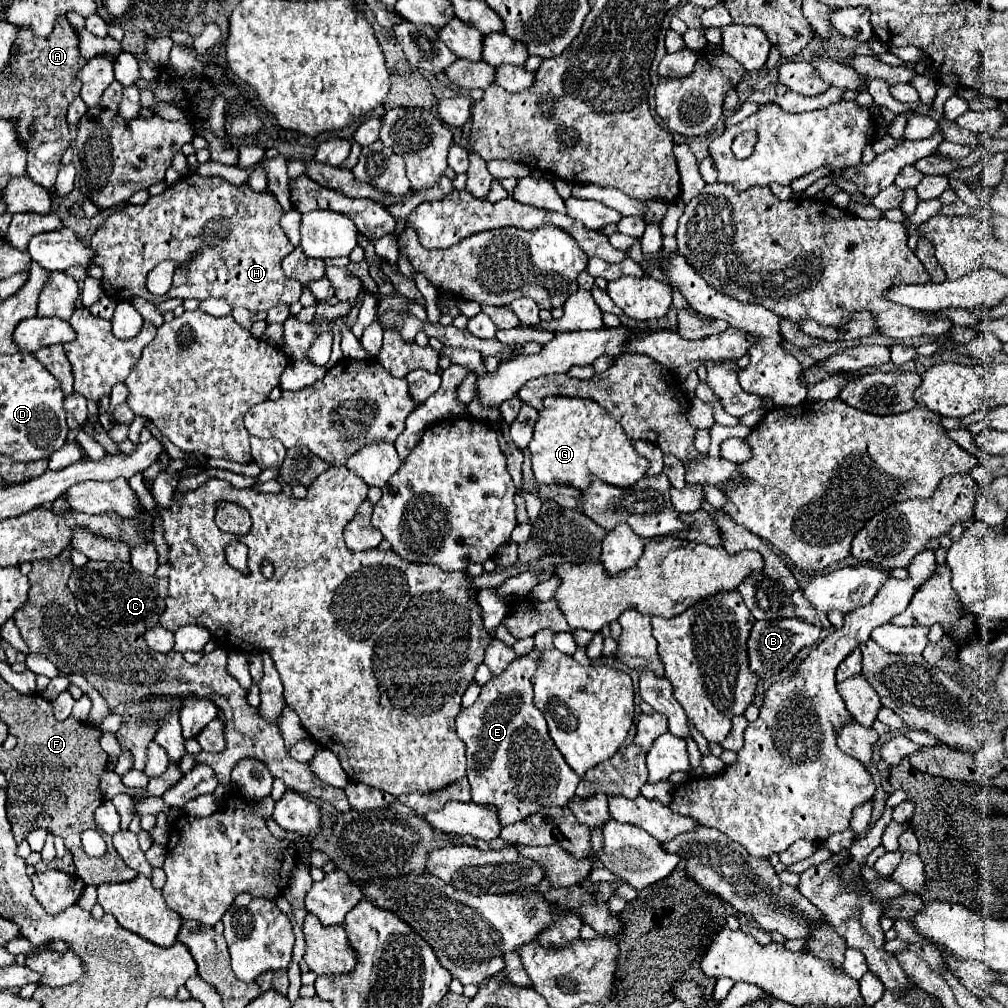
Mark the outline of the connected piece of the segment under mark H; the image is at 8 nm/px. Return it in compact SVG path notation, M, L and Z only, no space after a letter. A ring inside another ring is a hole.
M186 174L176 184L168 186L164 194L152 196L144 206L122 206L110 214L104 224L94 232L90 248L96 252L96 264L102 268L102 288L104 294L116 302L130 300L132 296L146 298L152 304L160 304L170 298L222 298L232 308L242 306L250 312L268 312L276 304L294 304L298 302L304 286L296 280L284 276L280 262L288 256L294 246L280 228L282 206L276 198L266 192L252 192L248 186L234 186L224 178ZM162 260L176 260L174 282L168 294L154 296L146 288L148 272Z

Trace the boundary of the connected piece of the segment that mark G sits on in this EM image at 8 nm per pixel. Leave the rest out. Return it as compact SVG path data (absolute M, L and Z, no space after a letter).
M546 396L538 420L534 424L534 438L528 446L532 454L532 470L536 482L544 484L568 484L572 488L586 488L590 474L618 488L634 486L648 468L630 444L622 426L610 418L610 414L596 402L584 398Z

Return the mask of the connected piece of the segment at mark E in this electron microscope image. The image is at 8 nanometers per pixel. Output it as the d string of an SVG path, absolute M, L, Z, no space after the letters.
M532 650L528 656L510 662L504 674L482 686L474 706L462 710L456 718L458 736L466 744L472 802L494 806L500 826L522 822L546 806L566 808L580 782L580 776L568 768L552 744L546 720L532 702L530 678L536 672L536 656L540 652Z

